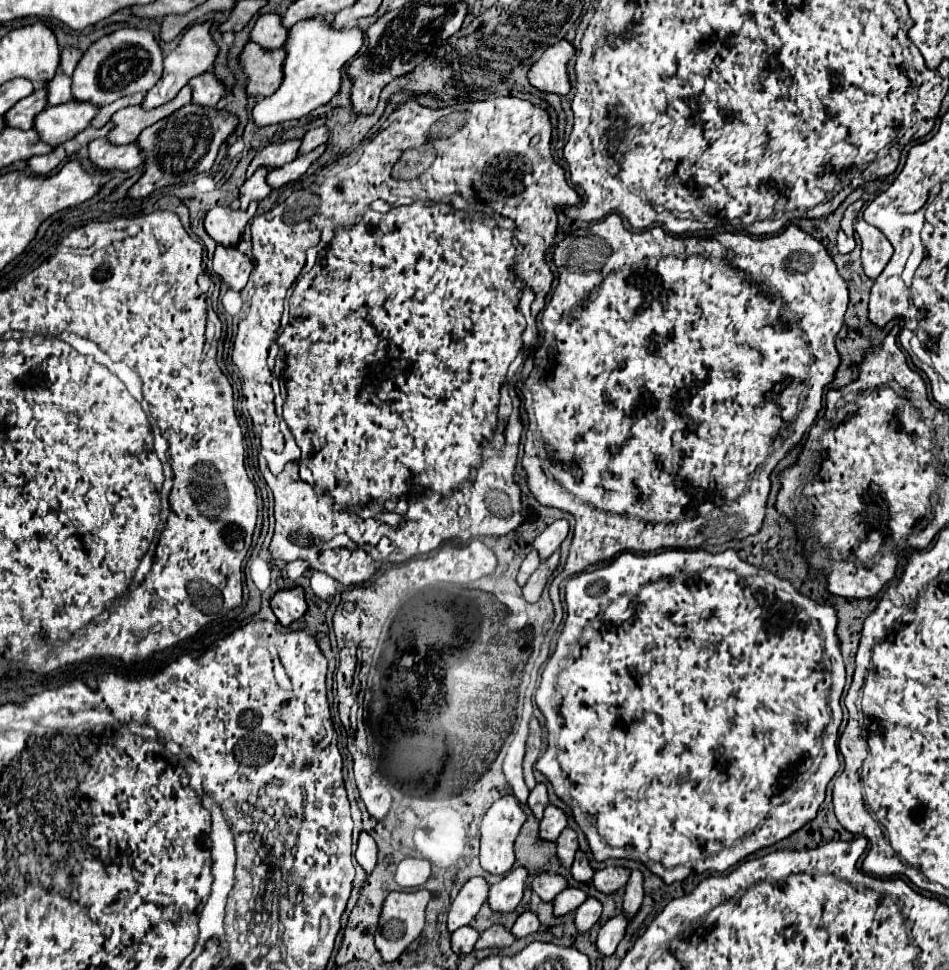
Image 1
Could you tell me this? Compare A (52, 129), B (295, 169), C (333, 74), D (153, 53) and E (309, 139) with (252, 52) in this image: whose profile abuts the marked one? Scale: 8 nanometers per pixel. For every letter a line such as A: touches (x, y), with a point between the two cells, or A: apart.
A: apart
B: apart
C: touches (282, 78)
D: apart
E: apart

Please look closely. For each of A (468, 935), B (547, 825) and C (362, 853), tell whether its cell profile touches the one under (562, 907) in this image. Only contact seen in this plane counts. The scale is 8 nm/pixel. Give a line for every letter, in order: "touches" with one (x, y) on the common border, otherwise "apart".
A: apart
B: apart
C: apart

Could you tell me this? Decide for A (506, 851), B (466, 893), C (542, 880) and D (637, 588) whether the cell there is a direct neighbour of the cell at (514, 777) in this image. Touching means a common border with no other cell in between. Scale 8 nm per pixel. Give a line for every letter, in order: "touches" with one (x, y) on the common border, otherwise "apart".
A: touches (515, 798)
B: apart
C: apart
D: touches (533, 694)

